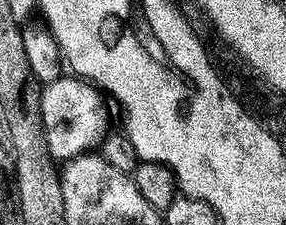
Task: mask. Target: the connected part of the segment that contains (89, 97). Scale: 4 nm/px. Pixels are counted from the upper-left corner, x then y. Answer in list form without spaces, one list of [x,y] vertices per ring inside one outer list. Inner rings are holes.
[[[68,76],[41,89],[41,132],[45,136],[49,156],[57,163],[70,161],[73,157],[80,157],[82,153],[96,150],[96,145],[104,139],[105,132],[109,129],[106,98],[92,84],[76,76]]]

